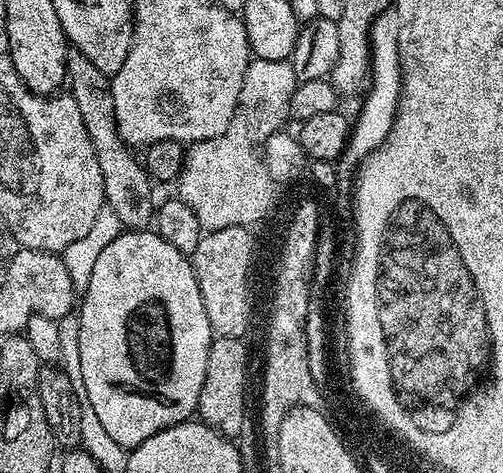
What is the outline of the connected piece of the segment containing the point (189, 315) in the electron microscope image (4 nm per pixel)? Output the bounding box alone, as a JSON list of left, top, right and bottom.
[77,230,213,449]

